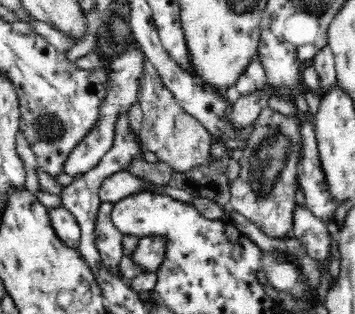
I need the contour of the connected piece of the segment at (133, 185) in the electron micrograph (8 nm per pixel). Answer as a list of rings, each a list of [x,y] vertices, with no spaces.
[[[118,171],[104,179],[98,191],[98,196],[103,202],[116,203],[130,194],[148,190],[148,187],[156,186],[142,182],[124,171]]]

